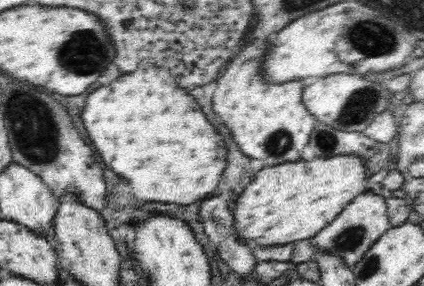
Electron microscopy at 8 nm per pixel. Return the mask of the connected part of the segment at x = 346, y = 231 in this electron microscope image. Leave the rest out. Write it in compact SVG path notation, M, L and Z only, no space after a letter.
M368 189L358 195L324 229L321 229L313 238L312 244L339 253L348 262L348 266L353 268L361 259L362 253L391 226L387 200L375 193L374 189Z

